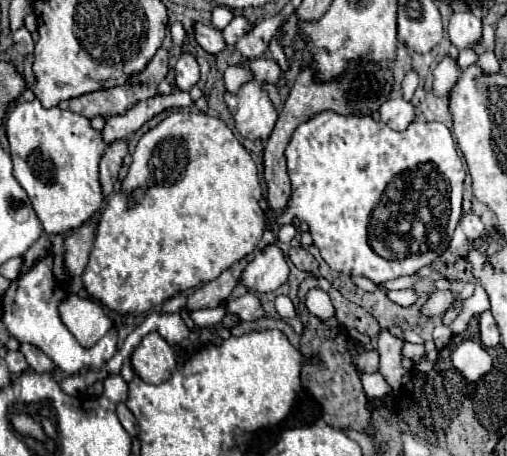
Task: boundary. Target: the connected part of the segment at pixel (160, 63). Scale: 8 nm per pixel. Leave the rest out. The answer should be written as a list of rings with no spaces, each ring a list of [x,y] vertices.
[[[159,48],[155,58],[149,62],[147,70],[137,74],[137,76],[131,76],[123,86],[115,86],[115,88],[107,88],[107,90],[97,90],[97,92],[91,92],[91,94],[83,94],[83,96],[77,96],[69,102],[61,102],[59,108],[65,108],[65,110],[71,110],[71,112],[77,112],[85,118],[93,118],[93,116],[103,116],[103,118],[111,118],[111,116],[117,116],[117,114],[123,114],[125,110],[133,108],[137,102],[141,100],[149,100],[153,96],[157,96],[157,84],[167,76],[167,50],[165,48]]]

